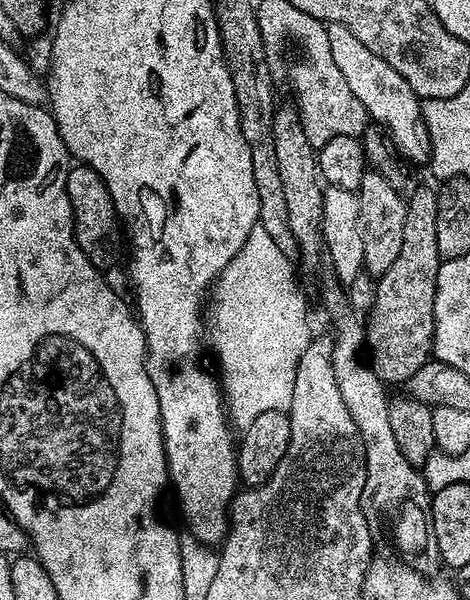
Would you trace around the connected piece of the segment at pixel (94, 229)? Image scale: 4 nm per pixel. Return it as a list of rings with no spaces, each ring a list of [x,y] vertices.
[[[73,164],[68,171],[66,191],[72,208],[72,233],[76,236],[78,247],[94,263],[94,267],[107,271],[117,264],[122,245],[122,222],[116,215],[114,199],[106,191],[106,183],[88,165]]]

